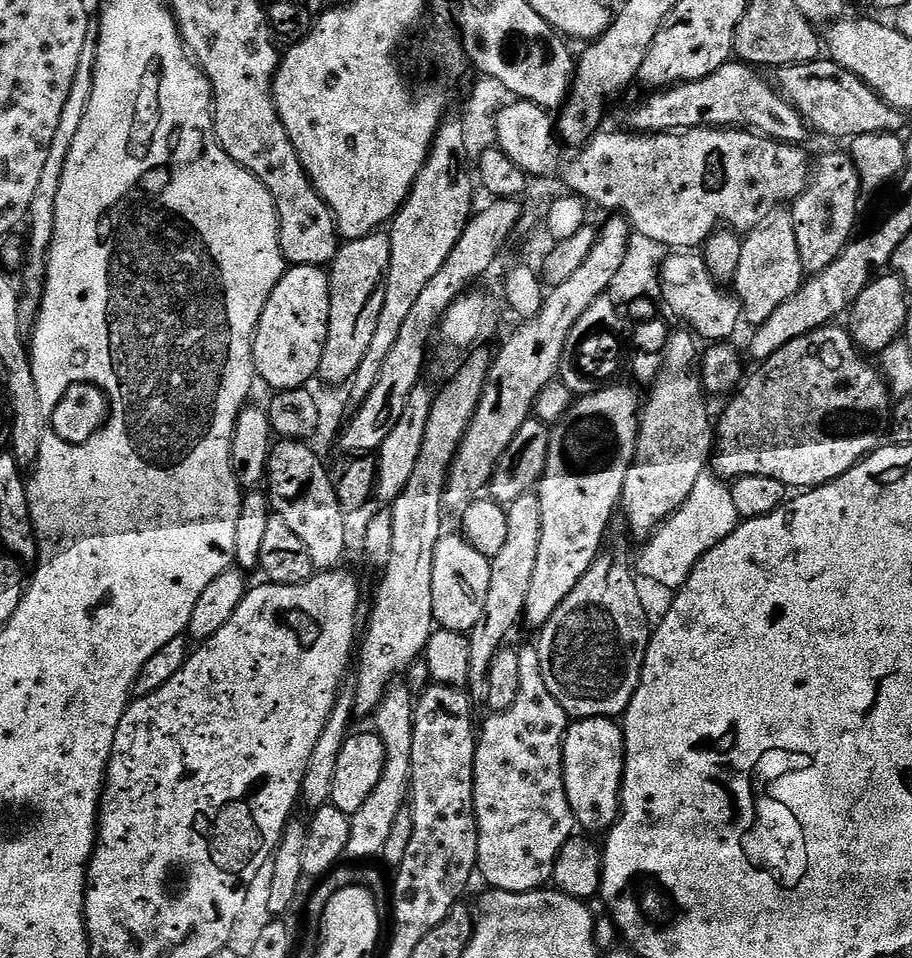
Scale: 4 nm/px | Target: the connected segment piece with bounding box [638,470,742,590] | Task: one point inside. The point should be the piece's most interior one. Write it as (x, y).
(708, 516)

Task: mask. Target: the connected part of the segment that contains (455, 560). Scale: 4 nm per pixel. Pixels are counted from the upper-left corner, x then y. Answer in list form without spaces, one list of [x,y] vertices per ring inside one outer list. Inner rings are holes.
[[[443,533],[435,547],[431,598],[434,601],[433,621],[452,632],[471,633],[485,612],[490,591],[491,559],[481,554],[461,534]]]

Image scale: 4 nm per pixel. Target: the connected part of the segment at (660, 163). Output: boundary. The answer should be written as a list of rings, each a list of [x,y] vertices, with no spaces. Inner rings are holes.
[[[685,128],[675,132],[649,132],[647,134],[629,134],[624,132],[607,132],[601,130],[595,136],[591,136],[585,144],[579,145],[576,152],[560,168],[560,176],[569,193],[575,194],[589,205],[597,204],[600,208],[609,208],[612,214],[619,214],[628,221],[631,231],[637,236],[645,236],[654,243],[668,250],[696,250],[716,229],[727,226],[737,234],[747,234],[752,229],[764,223],[769,216],[777,211],[779,204],[787,205],[789,202],[801,196],[810,183],[810,160],[803,152],[803,147],[789,144],[782,140],[771,140],[769,136],[761,136],[759,132],[745,130],[743,128]]]

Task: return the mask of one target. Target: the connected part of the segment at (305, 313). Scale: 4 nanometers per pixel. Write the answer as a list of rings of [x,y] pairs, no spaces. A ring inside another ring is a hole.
[[[305,264],[289,267],[284,276],[268,295],[266,306],[256,324],[256,334],[252,337],[252,362],[256,366],[256,375],[272,387],[272,390],[303,388],[319,373],[322,362],[322,350],[328,333],[330,318],[330,290],[328,272],[323,267],[315,268]]]

